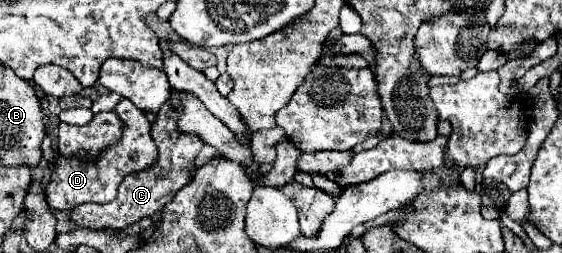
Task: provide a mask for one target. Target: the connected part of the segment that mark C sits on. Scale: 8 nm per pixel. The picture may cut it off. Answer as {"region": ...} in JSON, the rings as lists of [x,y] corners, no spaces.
{"region":[[[173,90],[169,102],[163,104],[163,108],[157,114],[157,122],[151,128],[151,136],[159,148],[159,162],[143,172],[127,176],[121,182],[119,194],[113,202],[109,202],[109,204],[85,203],[81,206],[75,206],[75,210],[71,210],[71,220],[79,228],[99,226],[99,228],[123,230],[123,228],[135,224],[137,220],[141,220],[145,216],[153,216],[155,212],[159,212],[167,202],[171,202],[175,192],[191,180],[189,172],[193,168],[193,160],[197,158],[203,142],[191,134],[181,134],[177,130],[177,114],[179,114],[179,94]]]}

